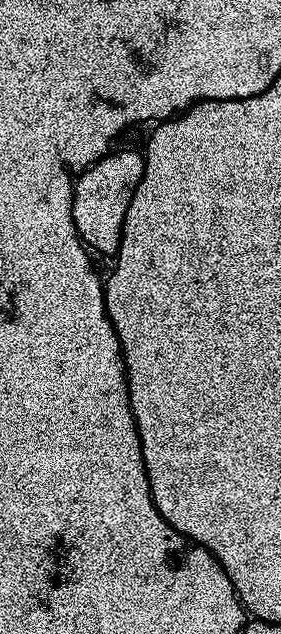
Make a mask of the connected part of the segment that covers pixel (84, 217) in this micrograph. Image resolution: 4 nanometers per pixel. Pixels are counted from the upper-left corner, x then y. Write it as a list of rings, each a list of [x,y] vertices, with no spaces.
[[[111,154],[96,160],[73,181],[73,221],[86,248],[101,256],[116,257],[121,245],[123,222],[127,206],[137,189],[137,176],[141,176],[141,160],[137,156]]]

